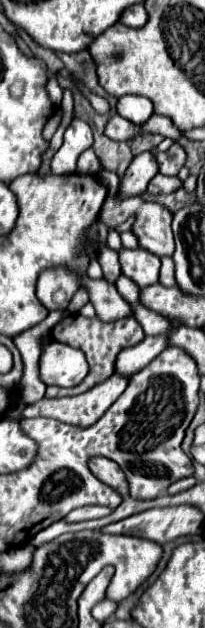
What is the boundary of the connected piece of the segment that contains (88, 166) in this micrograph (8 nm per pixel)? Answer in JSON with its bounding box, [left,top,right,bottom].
[76,149,100,175]

